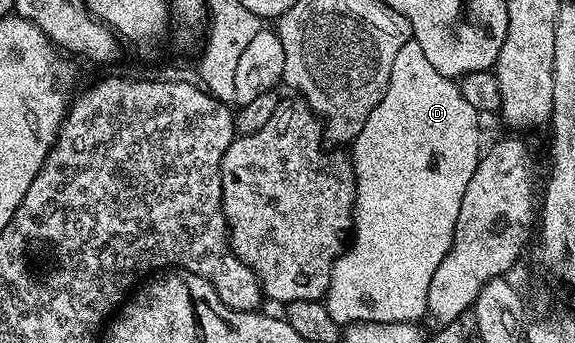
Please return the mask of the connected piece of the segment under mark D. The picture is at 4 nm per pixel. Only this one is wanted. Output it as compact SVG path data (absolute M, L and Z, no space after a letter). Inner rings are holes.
M409 41L399 48L399 56L395 56L395 64L391 64L391 80L387 84L387 92L379 104L375 104L375 112L367 116L367 124L363 124L363 132L351 143L351 157L353 160L353 171L355 172L355 204L353 205L353 228L351 231L351 245L345 253L340 254L335 260L331 272L331 284L325 293L324 303L327 312L331 312L331 320L342 324L351 322L382 322L383 324L395 324L396 322L417 322L424 319L427 314L427 303L429 301L429 285L431 276L439 268L443 256L453 243L455 232L455 220L459 220L459 204L463 204L463 192L467 192L467 183L471 176L475 176L477 162L481 159L483 145L481 146L481 122L478 112L463 100L461 87L452 78L444 78L435 67L423 56L423 48L419 44Z

